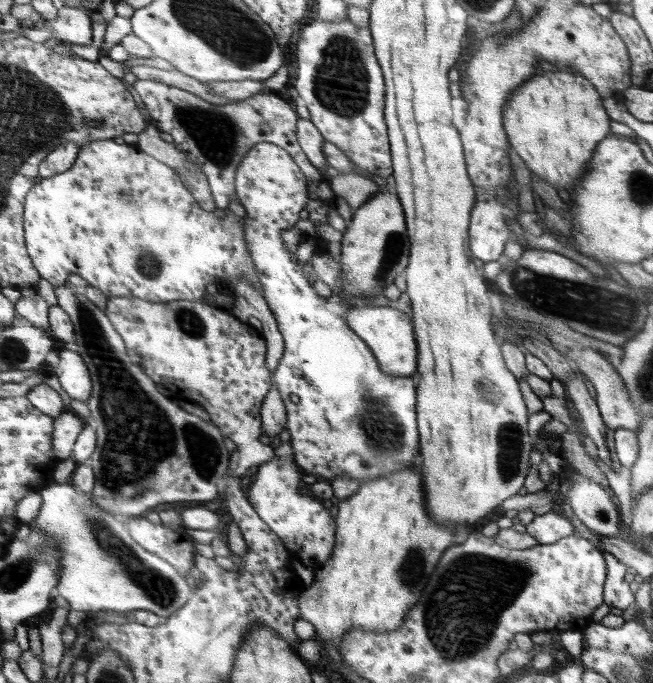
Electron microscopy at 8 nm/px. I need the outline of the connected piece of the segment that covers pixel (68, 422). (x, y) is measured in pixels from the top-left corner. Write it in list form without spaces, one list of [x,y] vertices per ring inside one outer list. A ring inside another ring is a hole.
[[[70,409],[62,413],[55,422],[55,453],[60,460],[73,458],[73,452],[79,436],[86,427],[86,422],[71,412]]]

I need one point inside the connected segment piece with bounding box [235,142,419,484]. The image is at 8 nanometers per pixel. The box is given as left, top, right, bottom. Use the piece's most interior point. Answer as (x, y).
(346, 417)

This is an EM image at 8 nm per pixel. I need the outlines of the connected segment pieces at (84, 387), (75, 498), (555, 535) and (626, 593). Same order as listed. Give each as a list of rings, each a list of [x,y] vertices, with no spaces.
[[[63,349],[60,352],[61,361],[55,369],[60,378],[61,386],[71,398],[84,402],[90,401],[95,389],[95,382],[84,357],[79,351]]]
[[[70,481],[65,484],[52,484],[41,492],[44,502],[40,513],[30,524],[31,528],[40,527],[51,539],[57,542],[57,547],[63,554],[61,581],[57,594],[69,601],[72,610],[154,610],[156,614],[170,616],[183,608],[194,593],[183,575],[179,573],[165,558],[146,550],[126,530],[126,524],[116,520],[116,514],[104,510],[95,503],[94,494],[82,490]]]
[[[548,512],[527,525],[526,533],[533,536],[539,544],[554,544],[561,538],[576,534],[572,523],[565,517]]]
[[[608,551],[604,554],[607,575],[604,584],[604,604],[612,611],[624,611],[634,601],[635,586],[627,576],[626,566]]]

